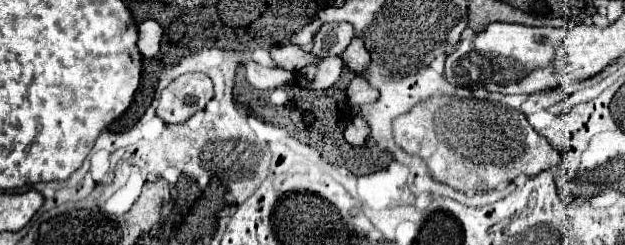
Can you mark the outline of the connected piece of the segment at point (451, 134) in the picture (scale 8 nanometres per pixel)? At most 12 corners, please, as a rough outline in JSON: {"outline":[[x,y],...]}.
{"outline":[[431,98],[395,142],[461,192],[535,176],[561,154],[525,114]]}

